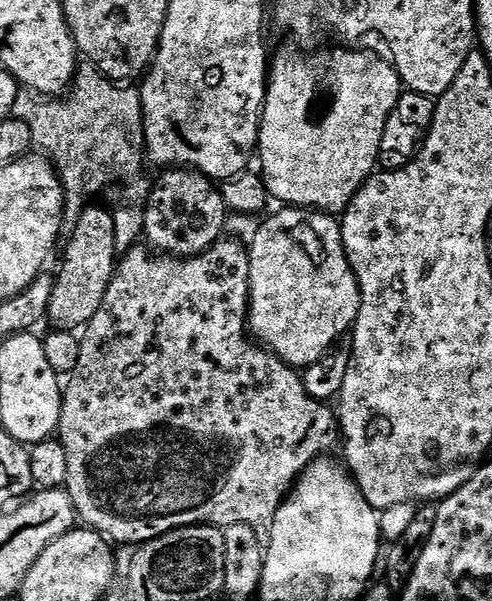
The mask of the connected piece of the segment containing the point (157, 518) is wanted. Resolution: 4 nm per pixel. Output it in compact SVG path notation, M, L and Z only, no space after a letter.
M229 237L223 238L221 241L208 248L203 255L192 255L189 257L175 257L172 255L164 255L161 253L151 253L145 246L135 245L125 252L117 260L114 276L108 285L108 289L104 293L104 301L100 305L100 309L96 313L96 317L92 317L92 321L86 324L80 335L80 361L76 365L76 369L69 376L68 382L64 387L62 396L62 412L60 413L60 421L58 422L57 438L64 445L64 453L68 453L68 477L64 484L64 490L70 496L74 503L74 510L77 518L82 519L87 528L100 532L107 539L118 543L134 543L133 545L141 545L150 539L160 537L169 531L175 531L181 527L197 527L199 525L209 525L212 527L221 527L223 529L236 525L237 523L248 523L251 525L265 524L267 521L273 520L274 515L280 509L280 505L285 501L287 495L290 494L295 483L298 482L299 475L314 462L315 459L323 458L337 444L340 439L340 428L336 418L336 411L333 406L327 405L321 399L314 399L310 395L310 387L301 379L299 372L286 364L279 355L273 351L266 350L265 347L259 345L248 334L248 312L250 309L250 252L245 246L242 247L234 239Z

